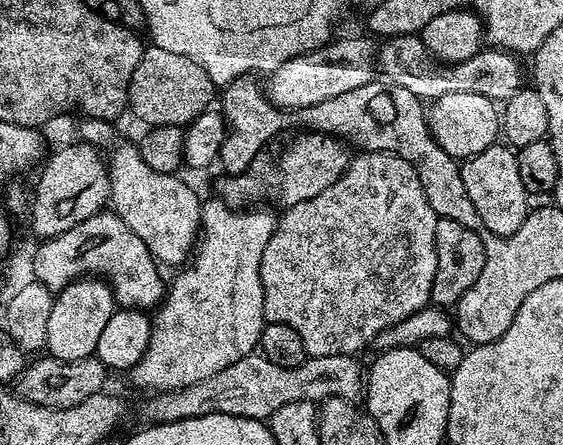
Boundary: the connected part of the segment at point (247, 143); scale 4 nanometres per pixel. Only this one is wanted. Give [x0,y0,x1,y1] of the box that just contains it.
[218,74,278,176]

